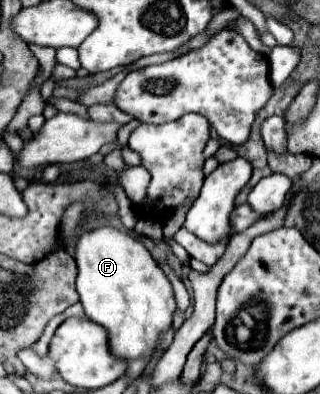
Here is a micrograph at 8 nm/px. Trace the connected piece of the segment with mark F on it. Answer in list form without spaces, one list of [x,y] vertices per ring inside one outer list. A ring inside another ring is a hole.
[[[101,227],[79,237],[75,261],[79,267],[77,293],[81,295],[85,315],[107,331],[113,357],[121,361],[149,359],[173,323],[175,297],[171,281],[145,245],[127,231]]]

